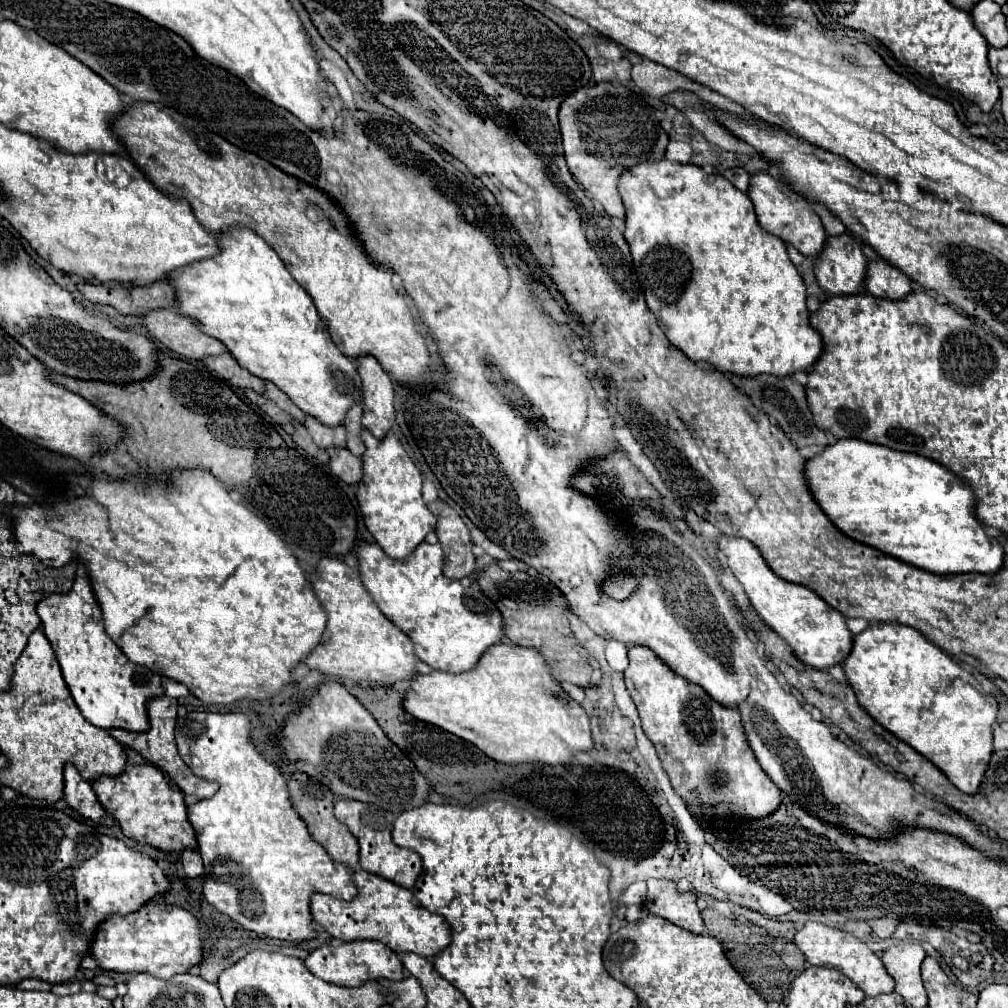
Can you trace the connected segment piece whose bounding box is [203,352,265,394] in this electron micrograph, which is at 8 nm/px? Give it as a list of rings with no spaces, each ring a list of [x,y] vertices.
[[[223,352],[219,356],[207,356],[207,358],[203,358],[203,364],[237,388],[251,388],[259,394],[263,394],[263,390],[265,390],[263,388],[265,382],[261,378],[253,376],[251,372],[247,372],[245,368],[241,368],[229,352]]]

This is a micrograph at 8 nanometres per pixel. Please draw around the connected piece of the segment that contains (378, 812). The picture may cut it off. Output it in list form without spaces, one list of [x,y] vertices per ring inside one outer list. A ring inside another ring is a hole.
[[[341,798],[335,802],[335,816],[339,822],[343,822],[359,840],[359,864],[363,870],[383,876],[403,888],[413,888],[419,874],[421,874],[421,858],[419,854],[415,854],[413,850],[407,848],[399,848],[393,840],[391,840],[391,830],[393,830],[393,822],[395,822],[395,814],[387,812],[379,806],[371,806],[359,800],[349,800],[349,798]]]

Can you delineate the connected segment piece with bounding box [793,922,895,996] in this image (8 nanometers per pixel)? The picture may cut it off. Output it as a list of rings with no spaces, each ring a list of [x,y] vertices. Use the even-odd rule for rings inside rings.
[[[805,922],[803,928],[795,934],[793,942],[805,954],[809,964],[825,966],[825,968],[835,968],[835,970],[843,972],[867,996],[887,994],[887,992],[893,992],[893,988],[895,988],[895,982],[889,976],[889,972],[885,970],[885,966],[881,964],[881,958],[873,950],[869,950],[869,946],[865,942],[861,942],[859,938],[855,938],[853,934],[841,932],[841,930],[831,928],[827,924],[821,924],[821,922]]]

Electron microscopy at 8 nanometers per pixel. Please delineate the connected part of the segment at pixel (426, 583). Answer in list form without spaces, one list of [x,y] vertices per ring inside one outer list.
[[[421,542],[417,550],[413,550],[405,560],[393,560],[389,558],[377,544],[361,544],[357,548],[357,560],[359,560],[359,576],[379,610],[399,628],[403,630],[409,640],[413,642],[415,654],[421,662],[429,664],[435,670],[451,672],[451,674],[461,674],[471,670],[481,654],[501,642],[503,638],[503,620],[497,610],[497,606],[483,596],[483,592],[475,586],[463,586],[459,580],[451,580],[443,576],[443,550],[439,544],[427,544]]]

